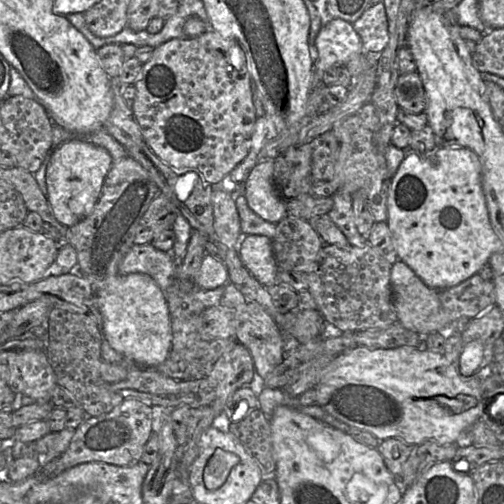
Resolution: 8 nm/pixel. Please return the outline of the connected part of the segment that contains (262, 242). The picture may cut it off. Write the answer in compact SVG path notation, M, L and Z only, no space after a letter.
M263 235L243 236L238 253L245 267L261 285L268 288L278 282L279 270L271 239Z

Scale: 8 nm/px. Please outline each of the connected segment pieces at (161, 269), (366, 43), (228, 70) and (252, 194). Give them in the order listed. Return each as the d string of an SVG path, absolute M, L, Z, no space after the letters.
M151 243L133 245L120 263L118 274L146 274L165 293L176 281L177 264L170 252L158 250Z
M384 2L371 5L353 23L362 40L364 51L382 53L389 43L389 22Z
M208 28L208 30L200 36L174 38L154 48L151 58L143 64L141 74L133 84L136 89L136 96L132 111L140 127L144 141L160 160L176 171L195 172L208 184L220 185L221 181L245 159L250 150L251 139L257 119L252 100L251 80L246 64L246 57L240 47L235 42L225 39L211 28Z
M262 159L253 167L243 183L248 206L262 219L278 224L287 216L286 200L274 184L275 161Z

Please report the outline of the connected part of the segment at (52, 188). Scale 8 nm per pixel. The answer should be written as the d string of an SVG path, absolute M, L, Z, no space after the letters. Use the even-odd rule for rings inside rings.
M85 138L66 141L52 153L46 170L46 198L58 223L69 228L93 211L112 161L105 148Z

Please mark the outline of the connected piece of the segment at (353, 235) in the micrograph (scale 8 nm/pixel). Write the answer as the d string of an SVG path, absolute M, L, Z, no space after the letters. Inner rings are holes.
M339 190L331 198L333 207L327 215L343 232L349 244L354 247L369 245L368 239L359 233L355 225L352 195Z

